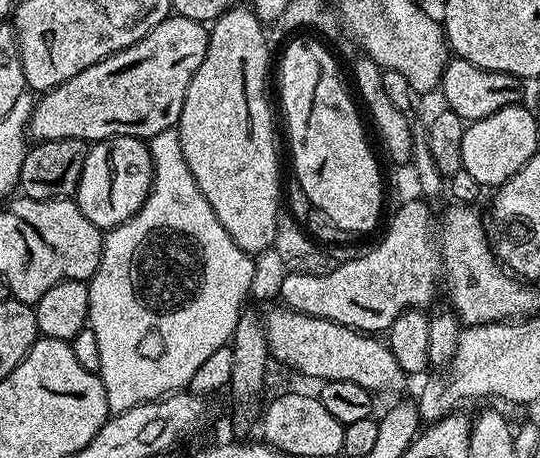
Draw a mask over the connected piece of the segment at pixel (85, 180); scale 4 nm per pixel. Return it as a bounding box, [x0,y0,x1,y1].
[75,136,153,229]

